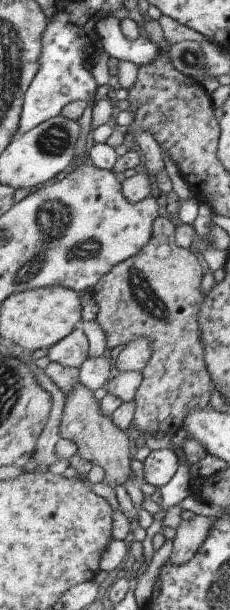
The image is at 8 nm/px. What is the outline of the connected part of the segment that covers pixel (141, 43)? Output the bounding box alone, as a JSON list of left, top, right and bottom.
[95,16,159,66]

